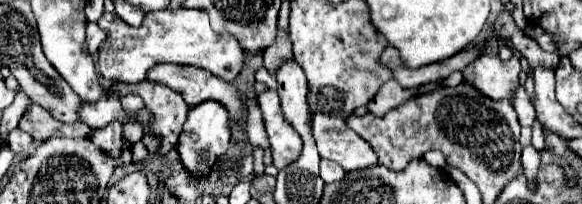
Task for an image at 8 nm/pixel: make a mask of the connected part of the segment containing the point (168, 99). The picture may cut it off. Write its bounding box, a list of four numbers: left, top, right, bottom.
[118,81,190,153]

